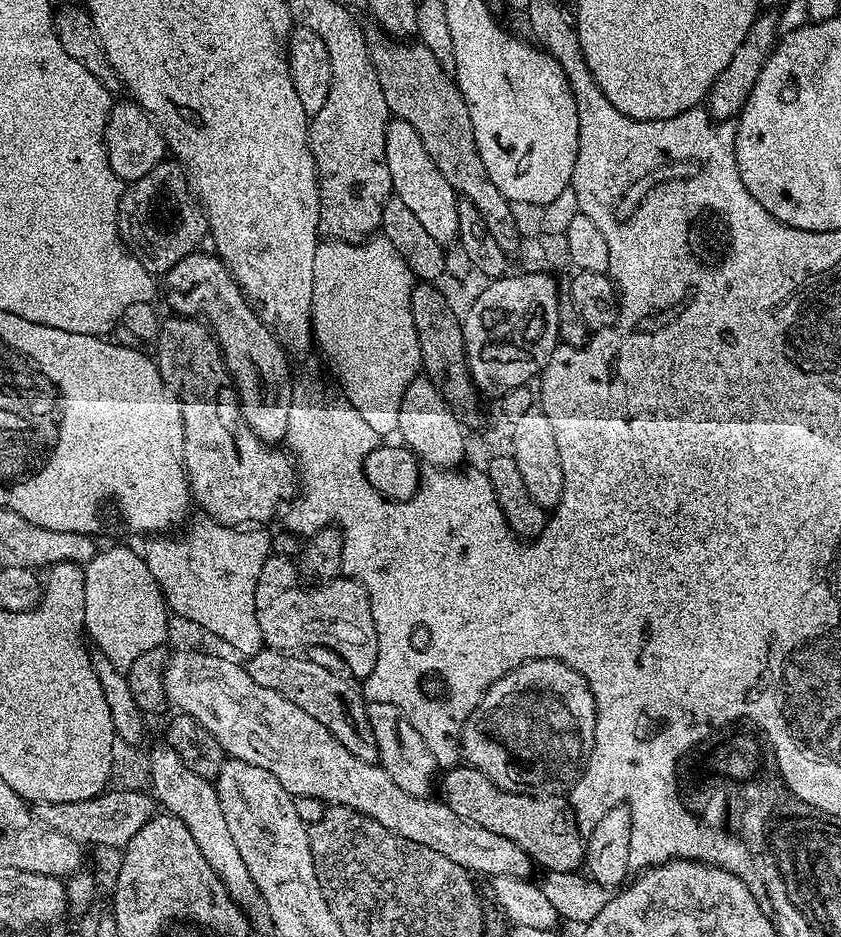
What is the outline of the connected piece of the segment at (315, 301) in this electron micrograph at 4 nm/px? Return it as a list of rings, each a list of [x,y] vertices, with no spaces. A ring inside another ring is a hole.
[[[324,238],[319,241],[314,250],[314,286],[312,287],[312,335],[315,343],[320,344],[326,359],[332,363],[336,371],[336,380],[340,383],[339,391],[348,401],[353,412],[356,413],[361,425],[372,432],[377,432],[380,438],[388,438],[396,432],[398,426],[398,410],[402,406],[402,394],[406,394],[406,386],[410,386],[412,380],[417,379],[421,371],[420,347],[418,346],[418,334],[414,330],[414,314],[412,313],[412,289],[414,277],[412,271],[406,266],[402,254],[394,250],[394,246],[383,238],[368,238],[363,242],[349,242],[335,238]]]

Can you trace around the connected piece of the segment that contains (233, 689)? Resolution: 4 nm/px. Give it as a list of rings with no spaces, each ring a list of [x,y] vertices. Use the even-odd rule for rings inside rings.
[[[173,651],[171,655],[169,655],[168,665],[164,667],[164,689],[168,695],[169,705],[171,705],[173,709],[176,708],[175,711],[177,713],[202,722],[202,726],[206,726],[206,730],[210,730],[210,734],[214,734],[214,738],[218,738],[222,750],[231,757],[231,759],[250,762],[254,766],[262,766],[262,770],[266,770],[274,778],[278,778],[278,782],[282,782],[284,791],[289,792],[292,797],[309,796],[310,798],[323,801],[324,804],[328,806],[339,806],[341,808],[349,808],[355,812],[361,812],[362,815],[368,816],[374,822],[386,826],[386,830],[390,830],[410,842],[418,842],[422,846],[430,846],[430,850],[438,850],[438,854],[446,854],[446,858],[450,858],[450,862],[462,866],[469,874],[481,872],[485,878],[491,878],[493,876],[513,876],[518,880],[527,880],[532,876],[531,872],[532,868],[534,869],[534,861],[526,854],[526,850],[522,850],[522,846],[510,842],[508,838],[502,838],[500,834],[494,834],[492,830],[486,830],[482,826],[464,820],[458,814],[451,812],[439,799],[432,800],[433,798],[423,798],[406,794],[406,790],[402,790],[399,786],[394,786],[394,782],[385,774],[383,768],[367,760],[361,760],[357,753],[346,750],[346,746],[342,746],[342,742],[338,742],[338,738],[334,738],[334,734],[330,734],[330,730],[326,730],[326,726],[322,726],[322,722],[314,722],[314,718],[310,718],[310,714],[306,714],[306,710],[300,709],[299,706],[294,706],[294,702],[290,702],[286,699],[281,692],[275,692],[266,686],[258,686],[258,682],[254,682],[254,678],[250,678],[247,667],[245,667],[243,663],[235,664],[234,661],[227,660],[224,656],[207,656],[204,652],[175,653]]]

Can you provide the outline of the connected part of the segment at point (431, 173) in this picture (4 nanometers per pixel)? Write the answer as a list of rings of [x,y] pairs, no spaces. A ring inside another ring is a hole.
[[[389,119],[386,126],[386,166],[390,166],[392,191],[407,208],[422,222],[422,226],[434,238],[434,242],[445,246],[455,245],[458,240],[458,193],[442,178],[442,170],[434,166],[434,158],[426,154],[418,130],[410,122]]]

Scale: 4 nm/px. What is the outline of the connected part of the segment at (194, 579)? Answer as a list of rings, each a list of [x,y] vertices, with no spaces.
[[[200,518],[189,532],[173,540],[164,539],[168,538],[149,539],[152,541],[142,548],[144,561],[158,582],[164,603],[175,615],[177,612],[182,619],[237,648],[244,658],[259,654],[265,643],[262,630],[258,630],[254,586],[258,586],[262,562],[270,554],[270,540],[268,544],[264,530],[228,528]]]

